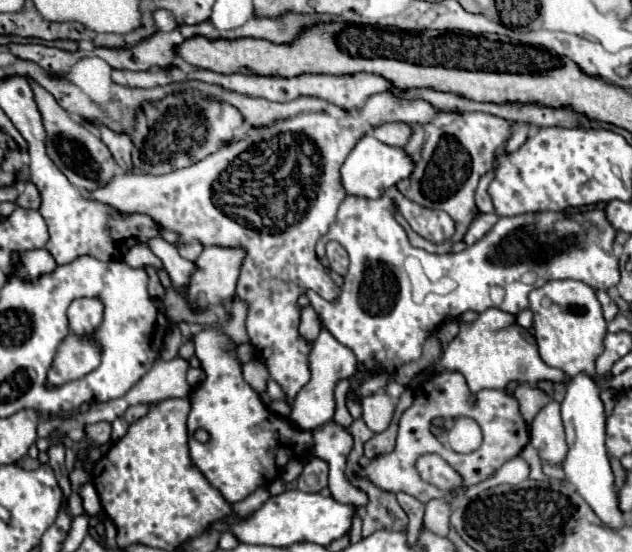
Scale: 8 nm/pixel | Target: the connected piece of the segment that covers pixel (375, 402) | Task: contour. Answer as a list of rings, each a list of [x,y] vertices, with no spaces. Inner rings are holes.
[[[380,390],[378,394],[370,394],[370,396],[362,398],[360,404],[362,404],[362,418],[364,418],[366,426],[372,432],[386,430],[392,414],[394,414],[392,398],[384,390]]]

